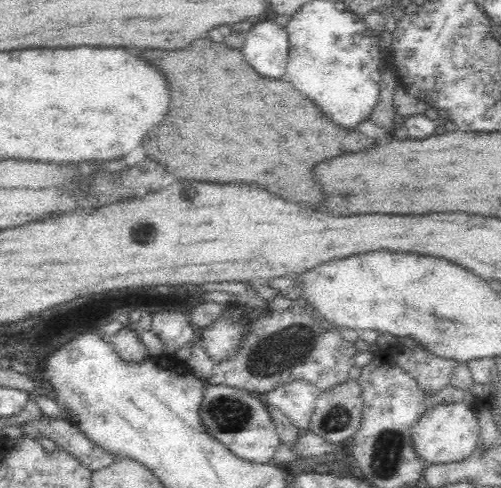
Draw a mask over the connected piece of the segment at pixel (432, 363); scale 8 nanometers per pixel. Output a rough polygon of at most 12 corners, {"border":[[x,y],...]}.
{"border":[[401,341],[397,367],[425,395],[451,385],[457,361]]}

